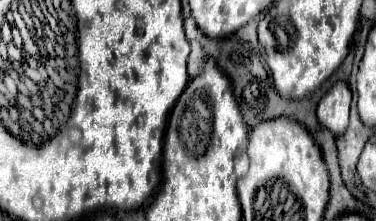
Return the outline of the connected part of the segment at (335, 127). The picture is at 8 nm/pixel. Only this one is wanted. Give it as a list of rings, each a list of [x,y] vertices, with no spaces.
[[[334,83],[326,95],[320,99],[316,117],[320,125],[330,129],[334,135],[340,135],[348,127],[348,109],[350,109],[350,89],[348,83]]]

